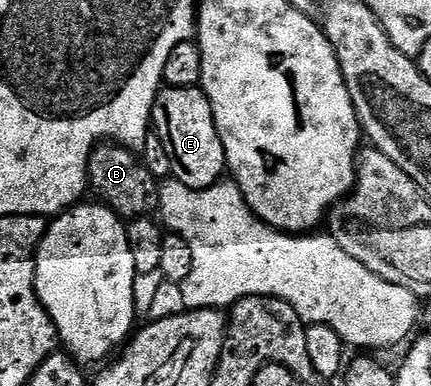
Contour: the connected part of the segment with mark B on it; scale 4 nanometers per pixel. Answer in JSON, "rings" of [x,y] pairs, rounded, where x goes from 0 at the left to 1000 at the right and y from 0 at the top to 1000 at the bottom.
{"rings":[[[227,373],[209,396],[209,422],[200,430],[206,490],[220,492],[237,510],[230,516],[285,570],[355,557],[376,518],[369,464],[343,446],[336,417],[311,399],[318,396],[309,386],[281,373]]]}

